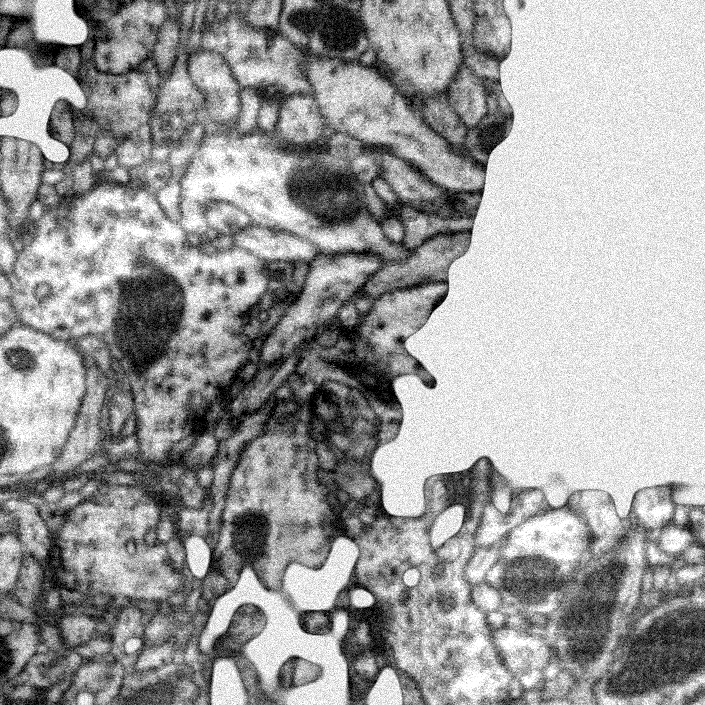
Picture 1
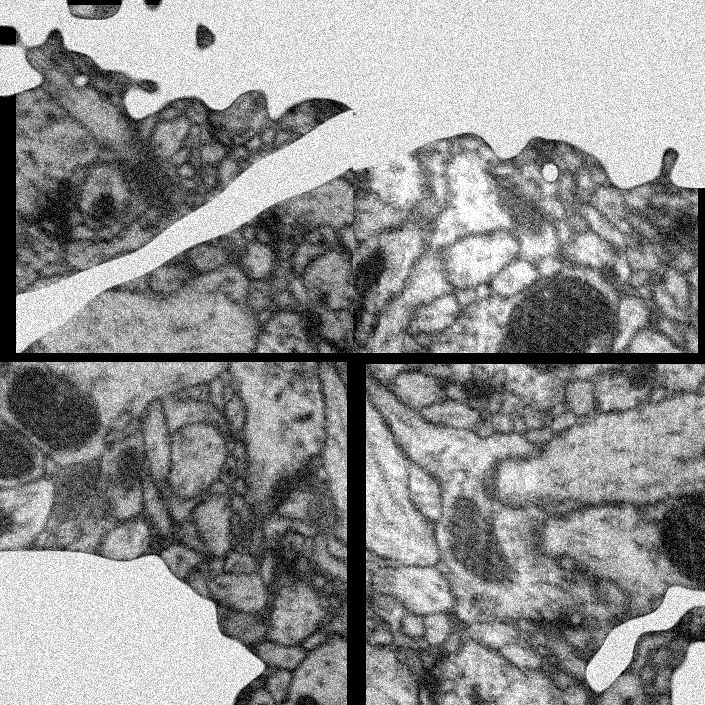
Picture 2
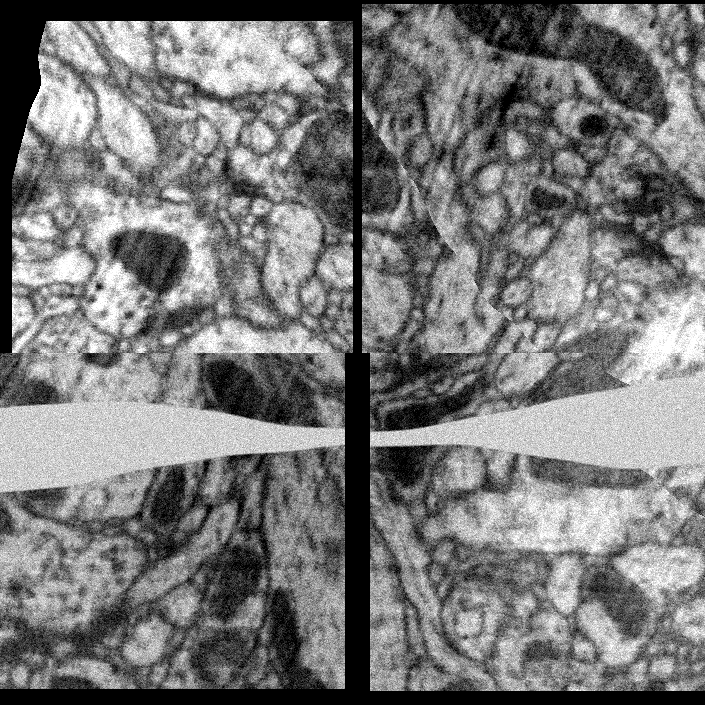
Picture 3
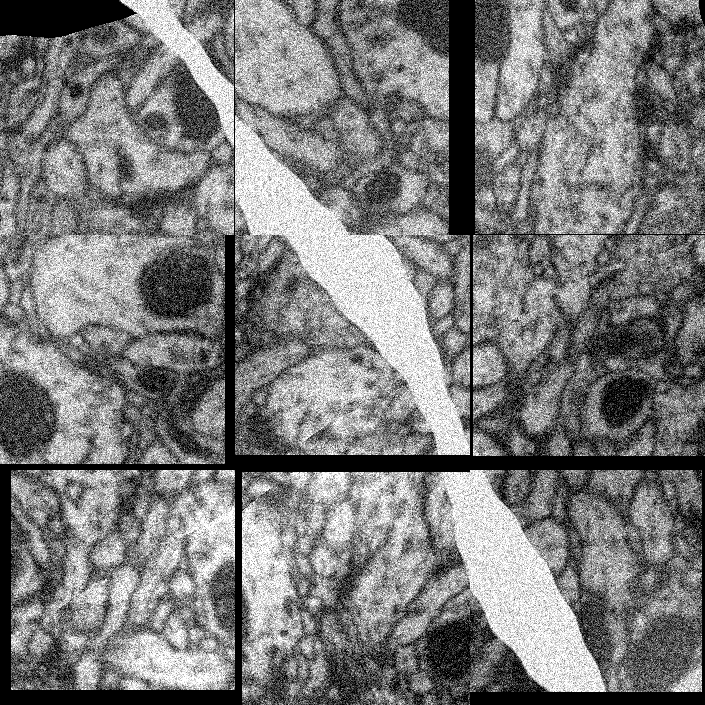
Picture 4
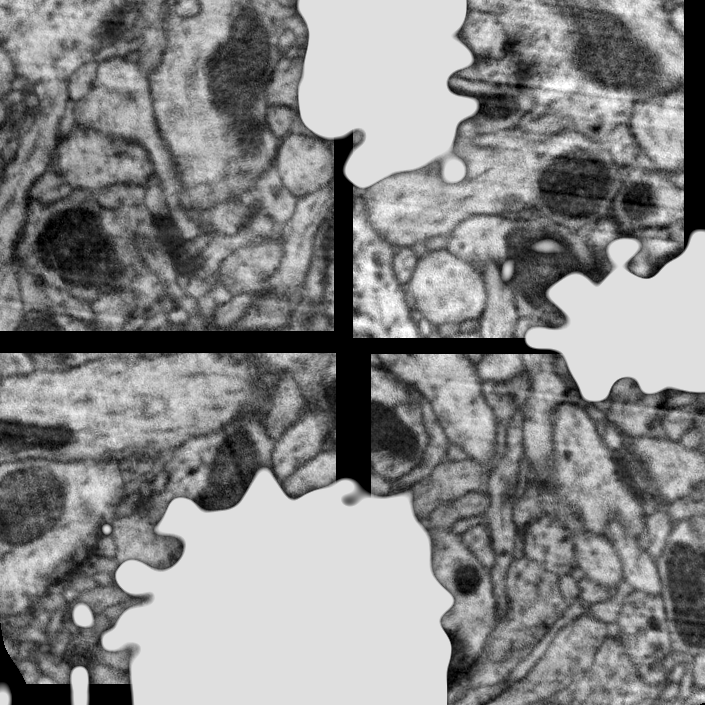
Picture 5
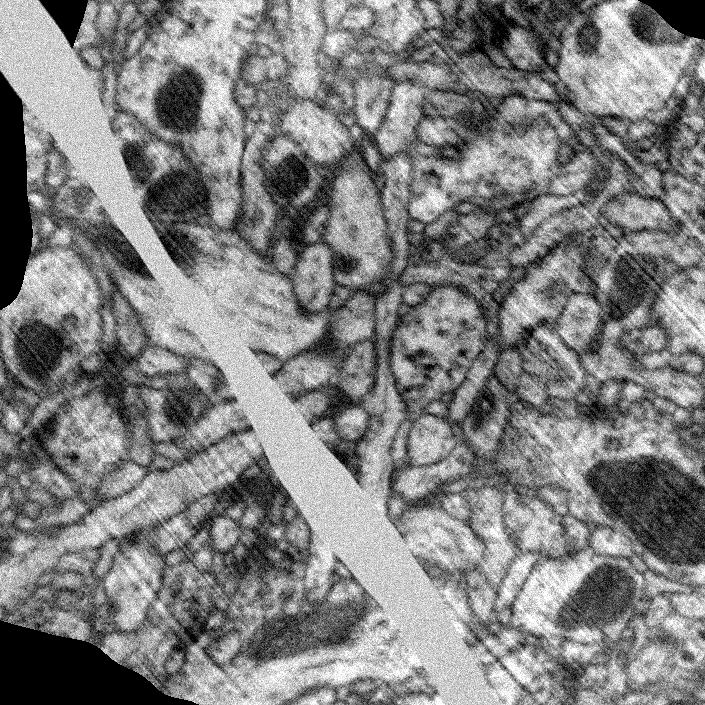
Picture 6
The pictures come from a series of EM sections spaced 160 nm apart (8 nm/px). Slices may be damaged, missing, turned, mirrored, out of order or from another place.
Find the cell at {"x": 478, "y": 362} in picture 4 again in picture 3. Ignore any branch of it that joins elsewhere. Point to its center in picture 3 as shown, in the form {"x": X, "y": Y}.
{"x": 526, "y": 366}

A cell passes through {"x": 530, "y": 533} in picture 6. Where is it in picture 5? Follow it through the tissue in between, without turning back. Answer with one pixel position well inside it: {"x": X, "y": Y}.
{"x": 86, "y": 158}

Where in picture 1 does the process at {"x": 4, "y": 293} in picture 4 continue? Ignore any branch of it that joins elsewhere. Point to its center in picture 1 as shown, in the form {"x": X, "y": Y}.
{"x": 136, "y": 148}

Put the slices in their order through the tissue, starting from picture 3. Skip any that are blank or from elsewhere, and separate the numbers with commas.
3, 5, 2, 6, 1, 4

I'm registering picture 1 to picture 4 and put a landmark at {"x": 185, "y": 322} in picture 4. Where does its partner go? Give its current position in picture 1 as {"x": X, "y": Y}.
{"x": 323, "y": 216}

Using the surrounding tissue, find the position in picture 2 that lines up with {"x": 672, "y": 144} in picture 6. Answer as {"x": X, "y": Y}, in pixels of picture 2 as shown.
{"x": 438, "y": 663}

